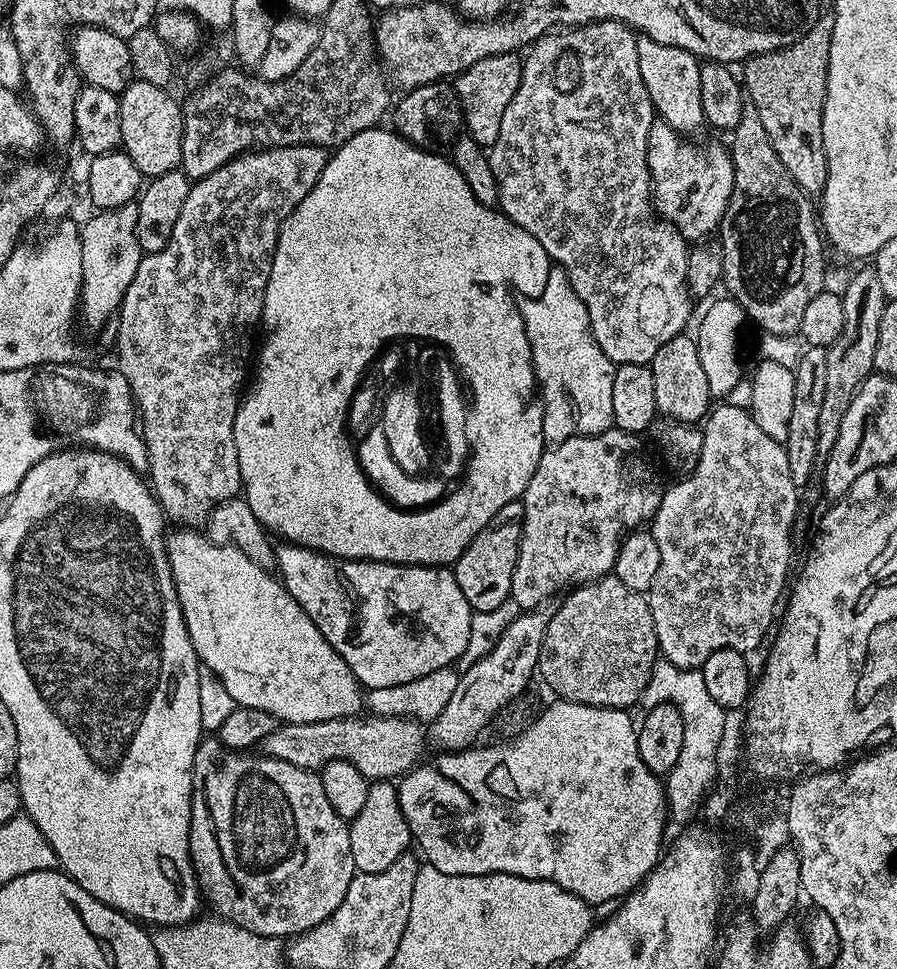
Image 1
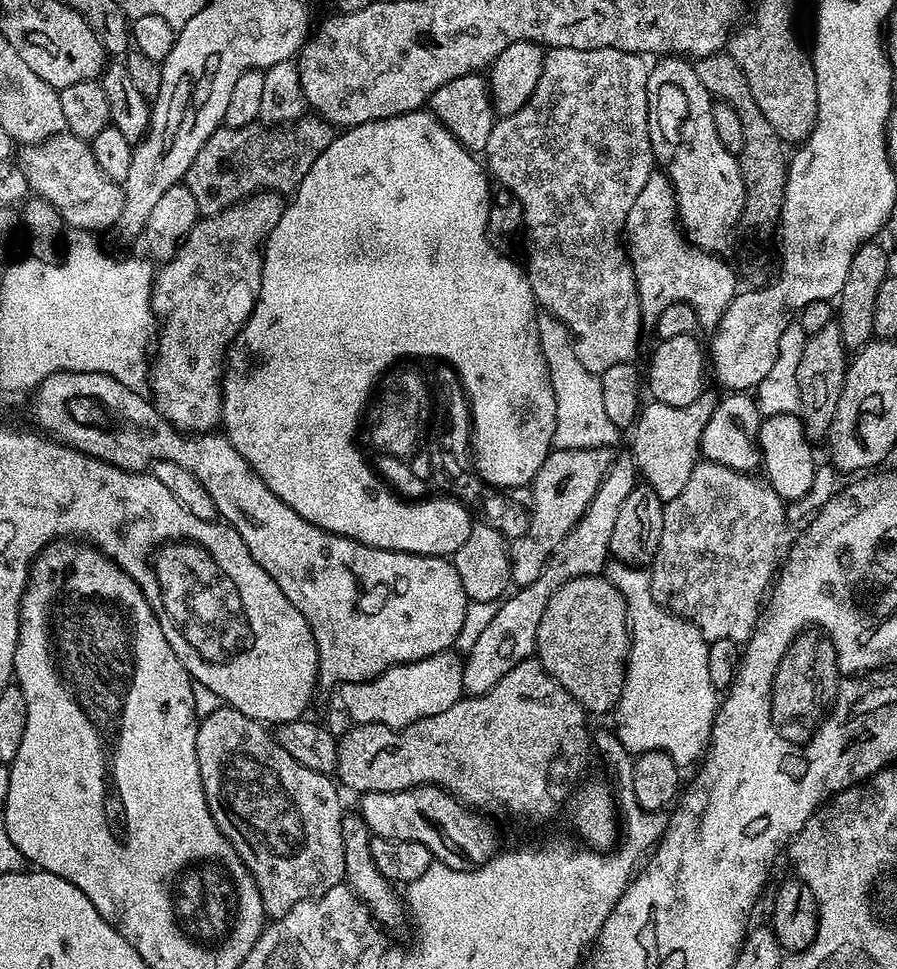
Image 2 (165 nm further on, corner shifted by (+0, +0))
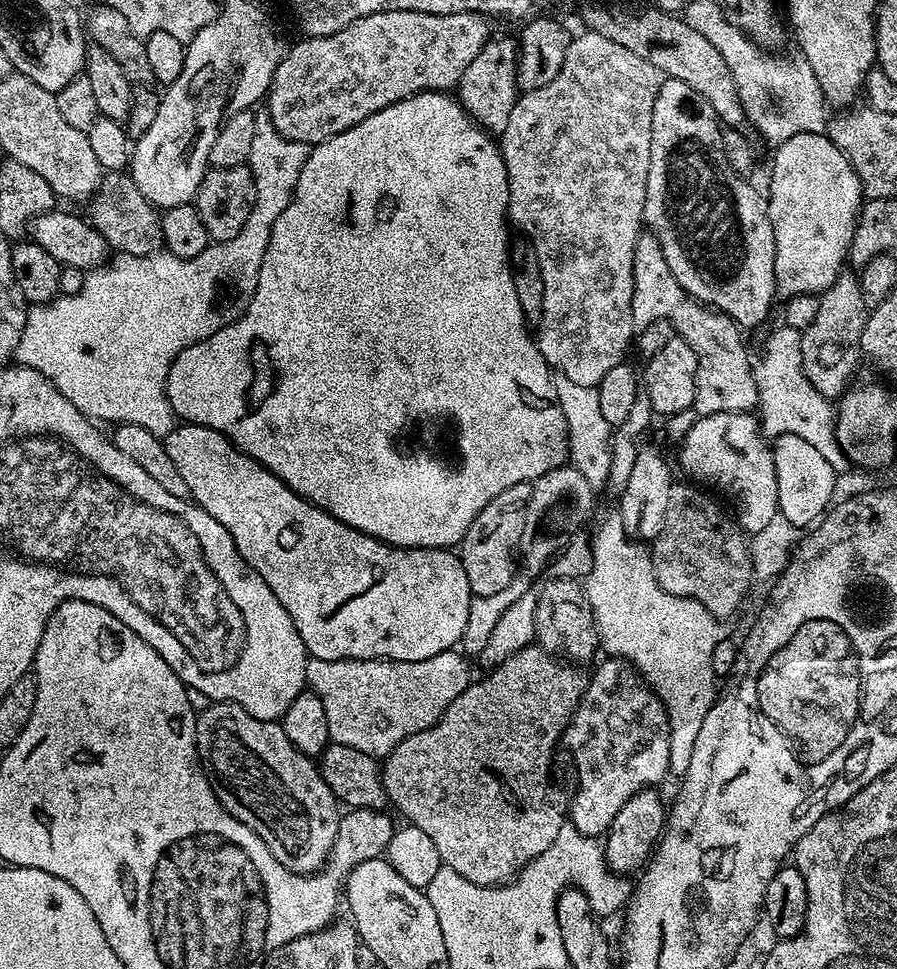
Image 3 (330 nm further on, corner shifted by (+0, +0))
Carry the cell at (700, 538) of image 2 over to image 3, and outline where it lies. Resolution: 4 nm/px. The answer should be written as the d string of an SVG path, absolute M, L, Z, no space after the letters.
M673 483L666 498L666 522L650 544L654 574L662 590L706 606L717 618L732 616L754 581L750 544L745 533L728 521L715 495L688 484Z

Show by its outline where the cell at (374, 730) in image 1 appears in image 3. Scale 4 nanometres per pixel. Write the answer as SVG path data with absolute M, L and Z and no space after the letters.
M529 646L518 650L518 654L506 658L506 662L495 665L489 671L492 673L485 680L480 680L477 684L476 681L469 683L468 688L462 690L462 694L458 694L458 698L454 698L450 706L446 706L444 715L435 724L418 734L410 734L410 738L398 742L398 746L394 746L394 750L383 757L380 776L384 784L387 803L391 807L396 807L408 819L405 821L411 827L422 830L434 841L434 846L438 846L438 854L443 867L462 874L462 878L478 886L491 888L513 880L530 861L538 858L538 854L542 854L542 850L546 850L546 846L550 846L550 842L554 842L554 838L558 838L558 830L566 823L565 817L560 817L559 810L552 805L552 800L548 797L548 763L552 760L552 751L555 750L556 744L558 748L561 743L574 710L580 705L580 699L584 697L588 676L580 673L575 663L556 659L560 658L554 658L553 653L546 652L539 646Z

